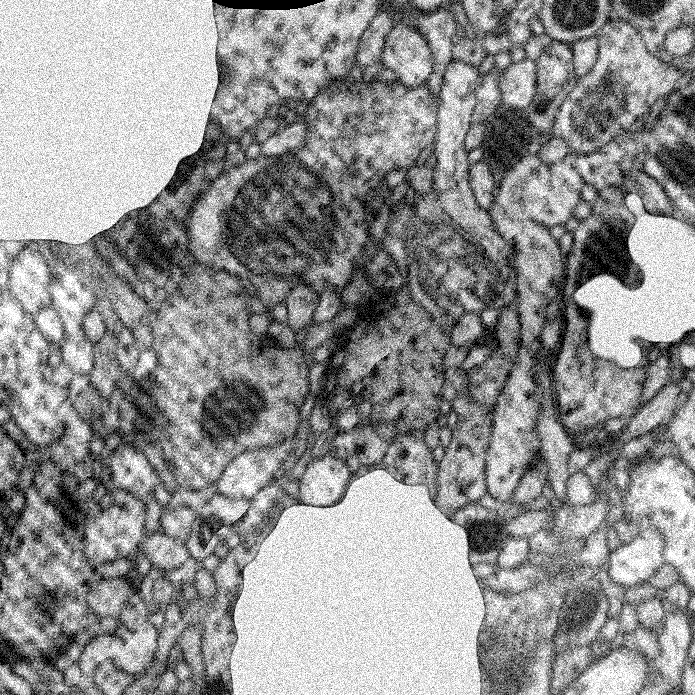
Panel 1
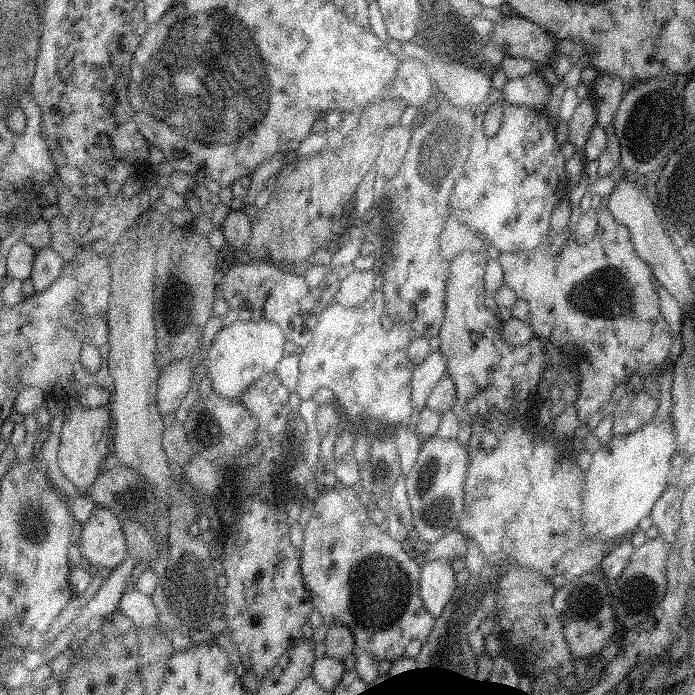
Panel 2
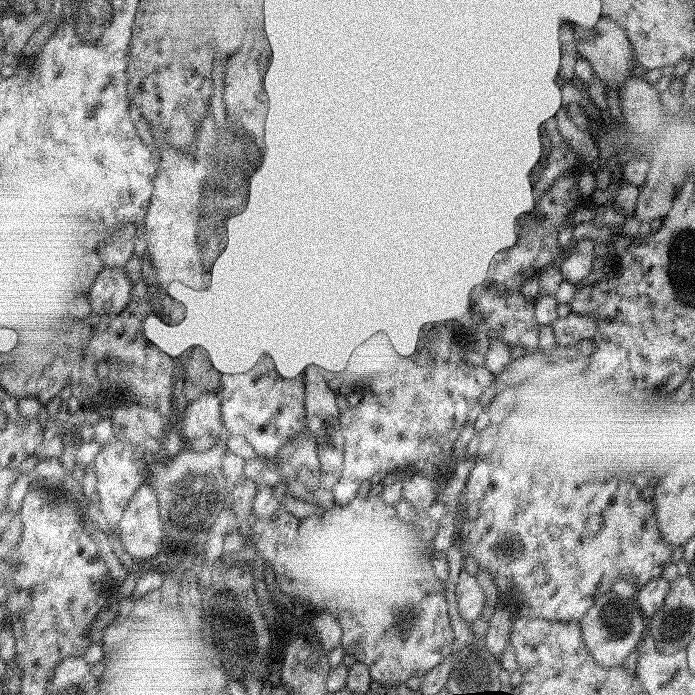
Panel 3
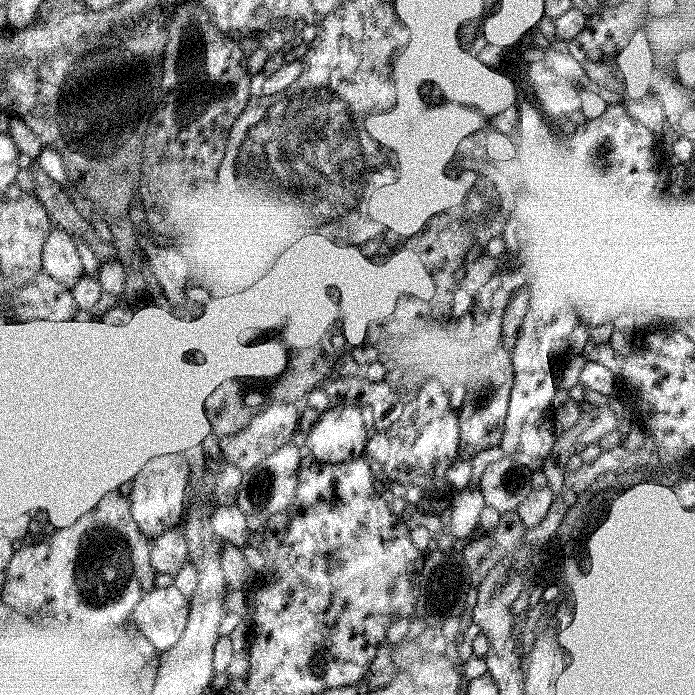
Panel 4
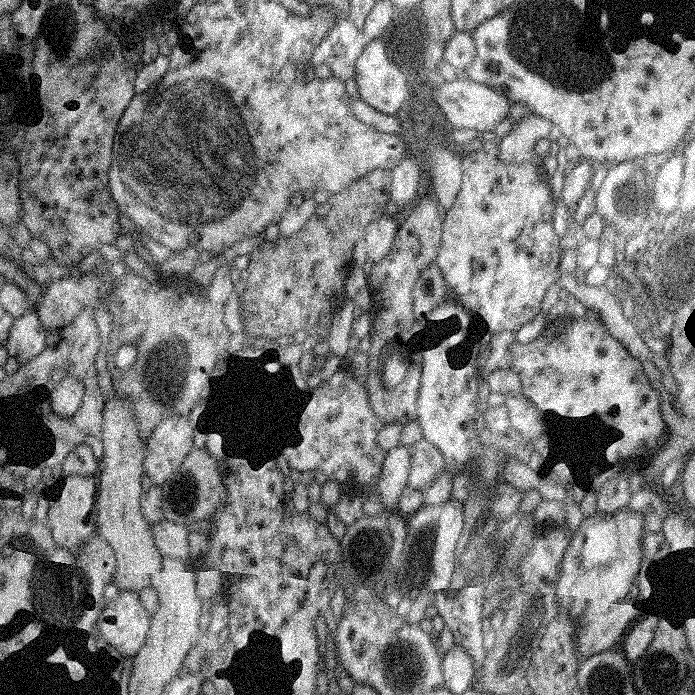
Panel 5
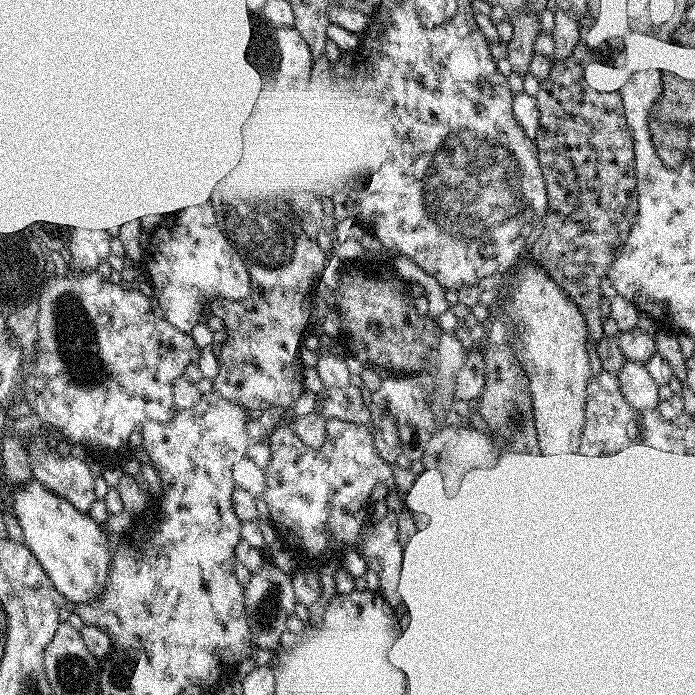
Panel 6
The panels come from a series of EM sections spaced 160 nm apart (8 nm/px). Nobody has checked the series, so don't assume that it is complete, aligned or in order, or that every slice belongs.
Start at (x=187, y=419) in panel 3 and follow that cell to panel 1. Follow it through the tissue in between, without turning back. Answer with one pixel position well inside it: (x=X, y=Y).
(x=253, y=470)

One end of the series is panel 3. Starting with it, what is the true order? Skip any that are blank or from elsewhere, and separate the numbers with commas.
3, 6, 2, 5, 4, 1

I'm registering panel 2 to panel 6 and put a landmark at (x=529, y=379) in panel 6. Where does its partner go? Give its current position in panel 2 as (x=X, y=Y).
(x=158, y=276)

